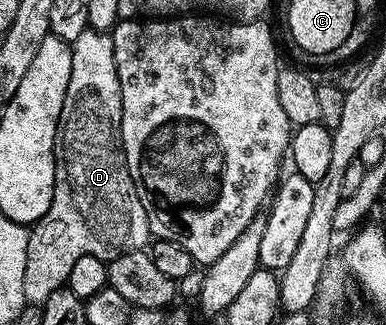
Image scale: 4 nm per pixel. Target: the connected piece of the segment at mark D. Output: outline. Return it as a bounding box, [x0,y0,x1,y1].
[25,28,153,304]

